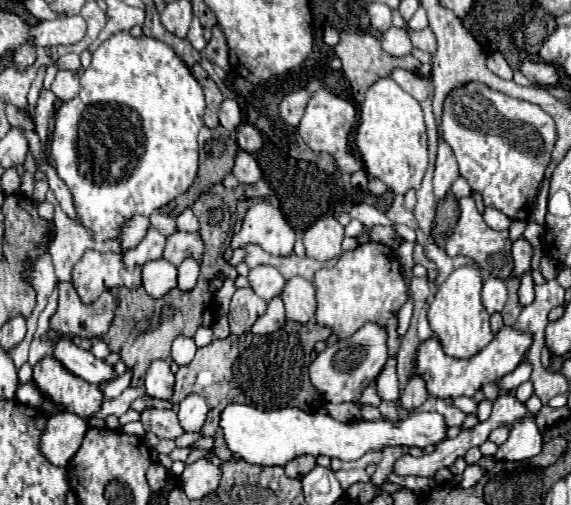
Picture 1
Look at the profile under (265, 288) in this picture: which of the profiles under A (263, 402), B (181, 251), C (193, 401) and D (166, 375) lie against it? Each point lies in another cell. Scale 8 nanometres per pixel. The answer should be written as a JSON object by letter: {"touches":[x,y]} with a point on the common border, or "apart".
{"A":"apart","B":"apart","C":"apart","D":"apart"}

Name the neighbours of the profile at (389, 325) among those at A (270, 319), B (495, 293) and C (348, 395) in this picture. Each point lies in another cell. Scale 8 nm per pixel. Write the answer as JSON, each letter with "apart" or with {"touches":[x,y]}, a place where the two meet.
{"A":"apart","B":"apart","C":{"touches":[377,325]}}

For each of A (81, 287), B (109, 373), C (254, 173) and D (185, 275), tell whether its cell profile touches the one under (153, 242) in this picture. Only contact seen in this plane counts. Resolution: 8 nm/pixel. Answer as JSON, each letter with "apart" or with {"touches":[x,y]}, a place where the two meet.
{"A":{"touches":[125,266]},"B":"apart","C":"apart","D":"apart"}

